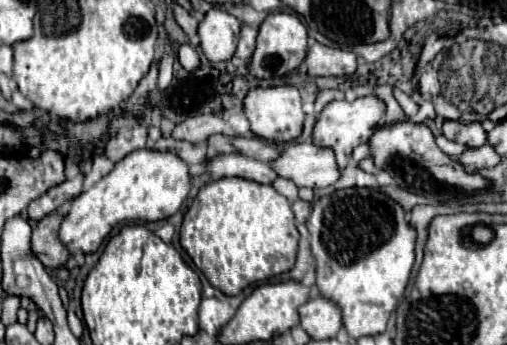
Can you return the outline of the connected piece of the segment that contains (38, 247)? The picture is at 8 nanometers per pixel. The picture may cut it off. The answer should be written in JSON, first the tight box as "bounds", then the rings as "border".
{"bounds":[33,211,71,267],"border":[[[53,211],[33,229],[33,253],[37,253],[37,257],[45,267],[61,267],[71,257],[71,251],[63,247],[59,239],[61,223],[63,223],[63,215],[59,211]]]}

